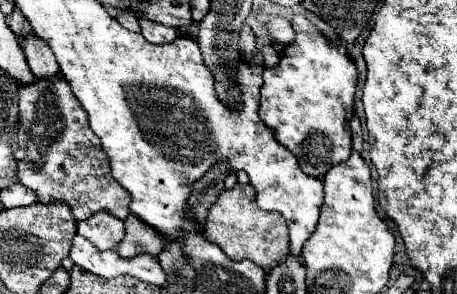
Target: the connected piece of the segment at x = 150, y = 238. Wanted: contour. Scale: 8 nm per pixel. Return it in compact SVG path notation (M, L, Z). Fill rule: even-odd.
M129 215L125 219L125 237L117 245L115 251L123 259L137 257L139 253L151 253L151 257L157 257L161 253L161 249L165 247L165 241L161 241L161 239L165 239L165 237L163 235L159 237L155 229L145 225L141 219Z

